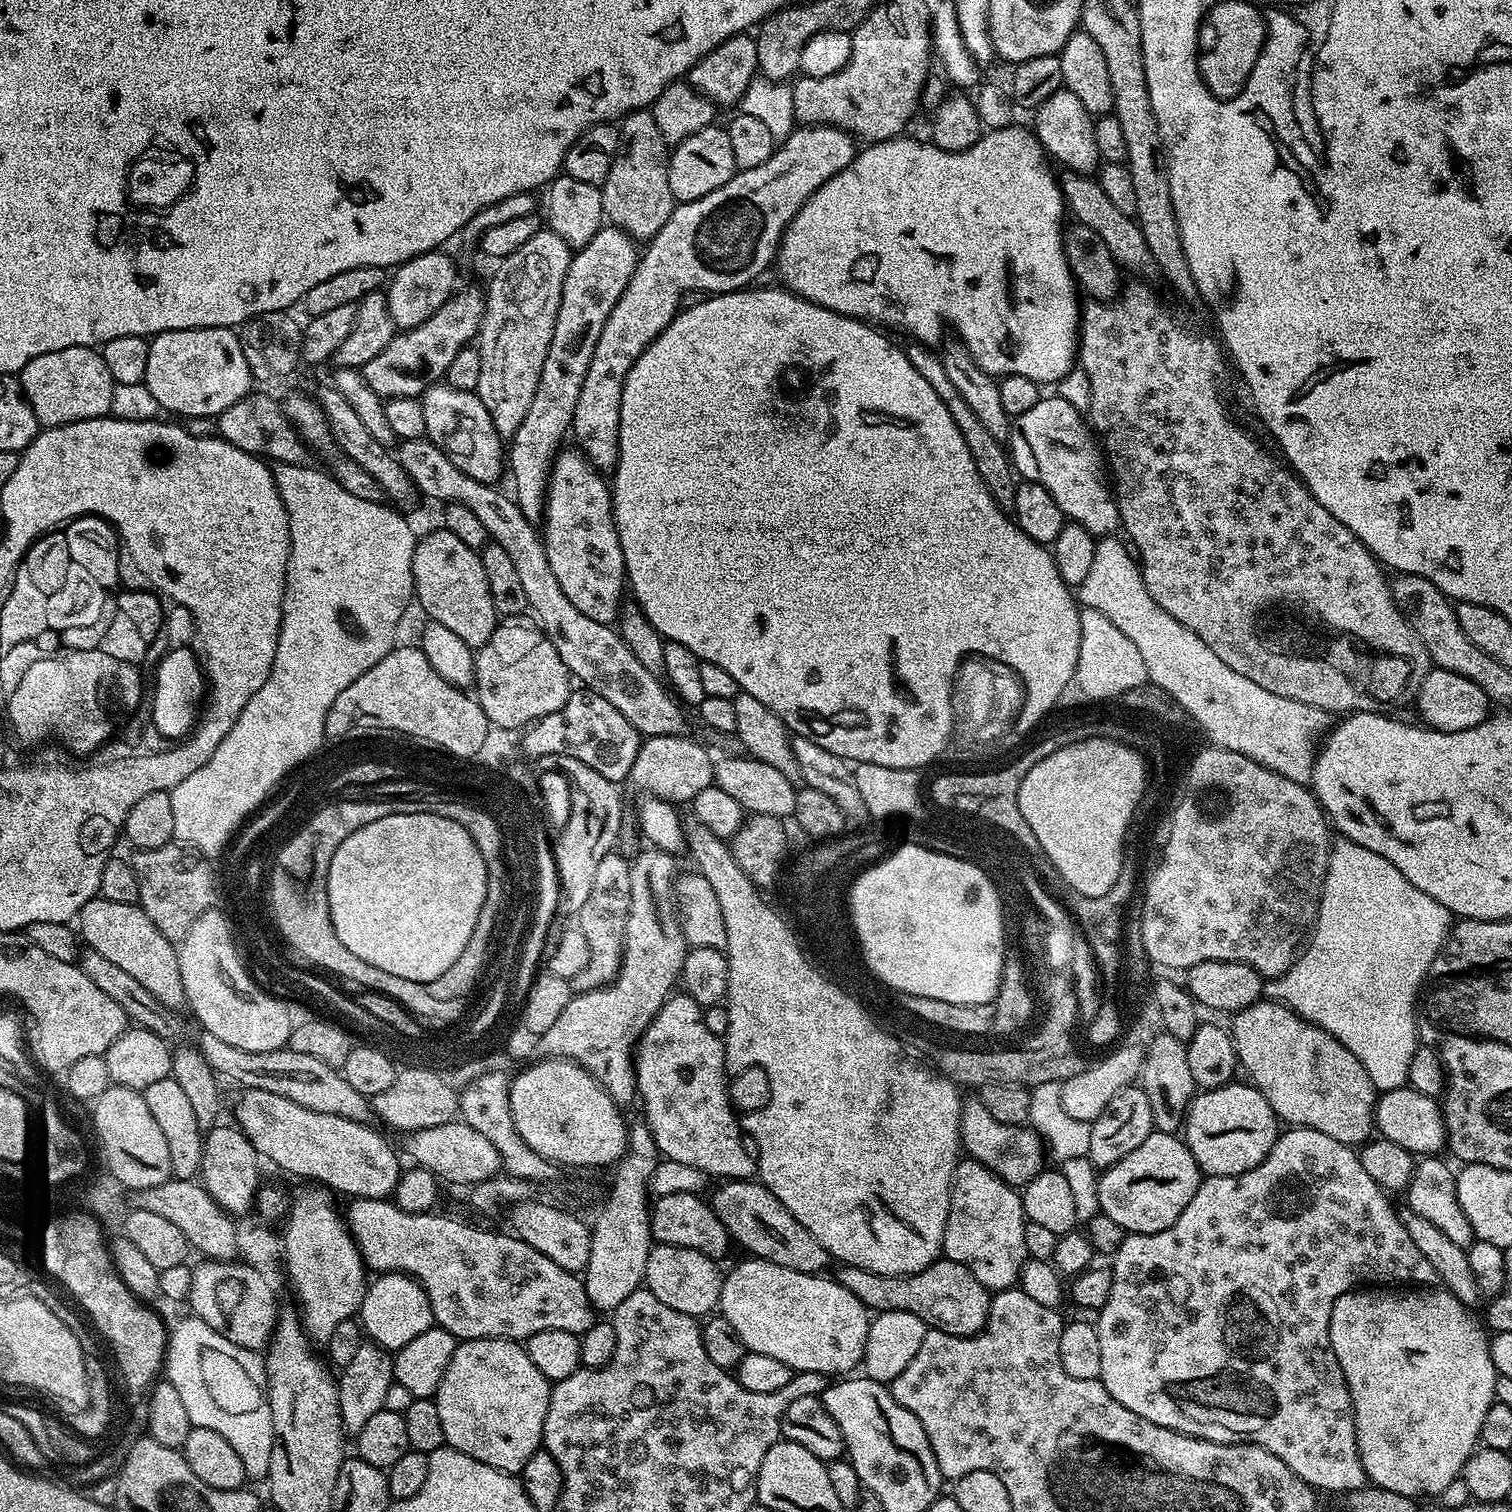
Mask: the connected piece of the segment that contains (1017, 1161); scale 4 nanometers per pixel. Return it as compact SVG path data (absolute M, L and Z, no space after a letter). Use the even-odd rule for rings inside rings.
M978 1098L965 1099L960 1110L960 1143L963 1151L981 1166L990 1169L1013 1188L1023 1189L1025 1184L1045 1171L1046 1145L1031 1126L998 1122Z

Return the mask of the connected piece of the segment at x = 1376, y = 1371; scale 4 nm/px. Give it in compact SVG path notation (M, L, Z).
M1364 1286L1359 1290L1344 1292L1334 1302L1330 1314L1330 1346L1342 1366L1342 1374L1346 1378L1346 1386L1350 1390L1358 1454L1364 1467L1364 1474L1375 1487L1394 1490L1394 1494L1406 1494L1413 1498L1421 1498L1420 1496L1436 1498L1432 1496L1446 1491L1455 1480L1457 1483L1458 1477L1464 1471L1465 1462L1476 1451L1482 1430L1482 1418L1486 1418L1486 1410L1490 1410L1490 1406L1496 1400L1498 1373L1488 1349L1489 1333L1486 1331L1485 1325L1481 1321L1480 1325L1468 1312L1471 1312L1469 1305L1454 1298L1440 1286L1420 1286L1415 1290L1389 1290L1384 1286Z

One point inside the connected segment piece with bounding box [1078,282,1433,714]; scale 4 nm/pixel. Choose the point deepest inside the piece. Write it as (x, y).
(1232, 544)

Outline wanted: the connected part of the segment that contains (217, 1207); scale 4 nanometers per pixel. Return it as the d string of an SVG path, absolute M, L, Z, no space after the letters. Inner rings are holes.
M175 1178L156 1187L143 1188L138 1193L137 1207L159 1214L187 1236L189 1245L203 1257L213 1260L233 1260L237 1257L230 1224L235 1219L227 1212L201 1183Z

